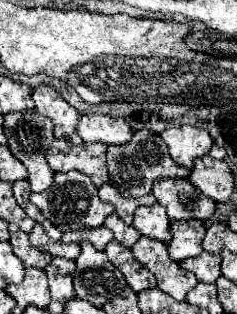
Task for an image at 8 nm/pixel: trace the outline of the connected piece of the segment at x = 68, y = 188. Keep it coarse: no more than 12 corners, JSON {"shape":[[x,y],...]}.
{"shape":[[57,172],[33,204],[61,232],[103,226],[115,212],[91,178]]}

